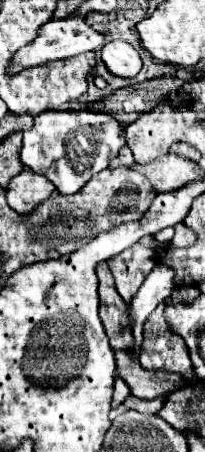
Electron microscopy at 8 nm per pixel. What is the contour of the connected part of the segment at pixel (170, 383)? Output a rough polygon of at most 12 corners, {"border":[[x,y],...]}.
{"border":[[115,351],[117,373],[139,399],[185,385],[179,375],[145,371],[129,351]]}

